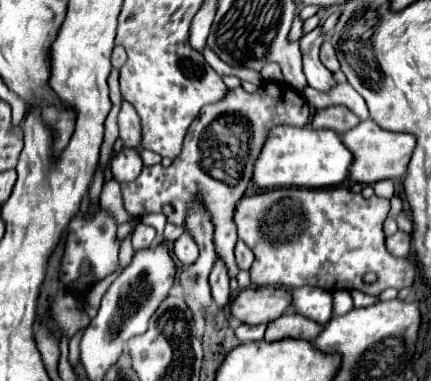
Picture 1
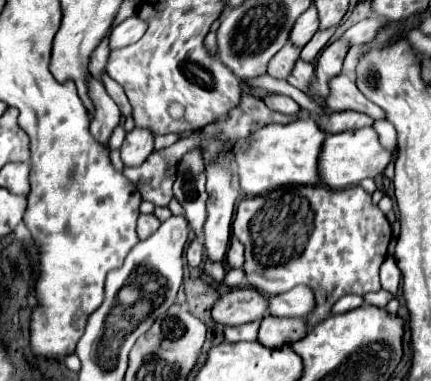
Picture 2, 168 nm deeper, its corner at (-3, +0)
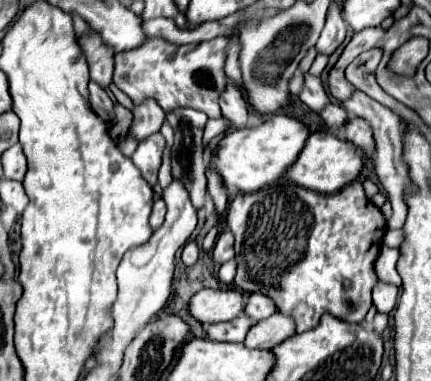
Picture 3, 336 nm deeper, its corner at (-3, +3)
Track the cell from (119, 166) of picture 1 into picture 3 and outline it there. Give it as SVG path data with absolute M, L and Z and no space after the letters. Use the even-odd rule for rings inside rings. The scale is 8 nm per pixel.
M143 100L133 106L133 124L131 124L131 134L137 136L137 140L143 140L155 132L165 122L165 112L159 108L155 100Z

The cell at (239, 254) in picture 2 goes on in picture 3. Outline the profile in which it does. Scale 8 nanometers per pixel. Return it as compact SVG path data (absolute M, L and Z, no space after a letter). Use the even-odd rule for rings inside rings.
M223 228L217 242L215 242L215 246L213 246L213 260L217 264L225 264L233 256L235 256L235 252L233 252L233 236L231 236L231 232L227 228Z

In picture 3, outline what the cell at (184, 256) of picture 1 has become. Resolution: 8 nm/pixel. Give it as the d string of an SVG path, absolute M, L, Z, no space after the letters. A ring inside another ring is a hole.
M187 242L185 248L183 248L183 254L181 254L181 260L185 266L193 266L199 258L199 248L195 242Z

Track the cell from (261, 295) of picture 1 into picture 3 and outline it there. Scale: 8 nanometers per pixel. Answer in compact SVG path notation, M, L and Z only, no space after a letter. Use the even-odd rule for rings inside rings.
M203 288L189 300L189 314L201 324L227 322L243 312L243 294L233 288Z

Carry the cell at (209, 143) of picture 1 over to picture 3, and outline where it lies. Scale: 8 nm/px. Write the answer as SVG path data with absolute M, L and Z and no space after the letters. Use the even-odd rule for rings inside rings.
M161 132L145 138L139 142L135 154L131 156L133 164L141 170L143 178L153 186L157 184L157 170L161 166L161 156L163 156L163 148L165 148L165 138L161 136Z

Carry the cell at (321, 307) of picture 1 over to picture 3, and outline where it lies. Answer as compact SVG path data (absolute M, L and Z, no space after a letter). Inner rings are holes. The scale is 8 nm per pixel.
M253 292L245 300L245 314L257 322L257 320L263 320L263 318L275 314L275 304L271 304L271 300L267 300L267 296Z

